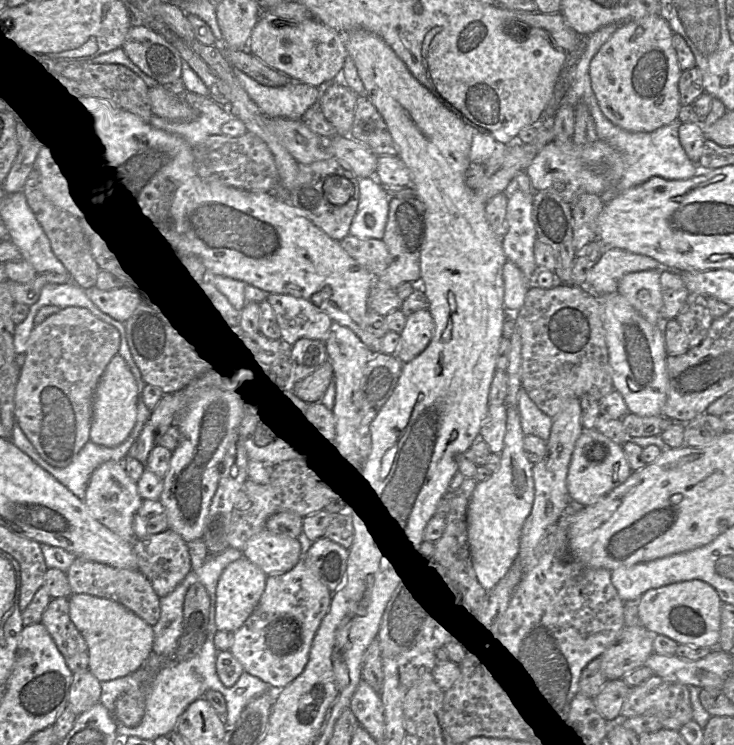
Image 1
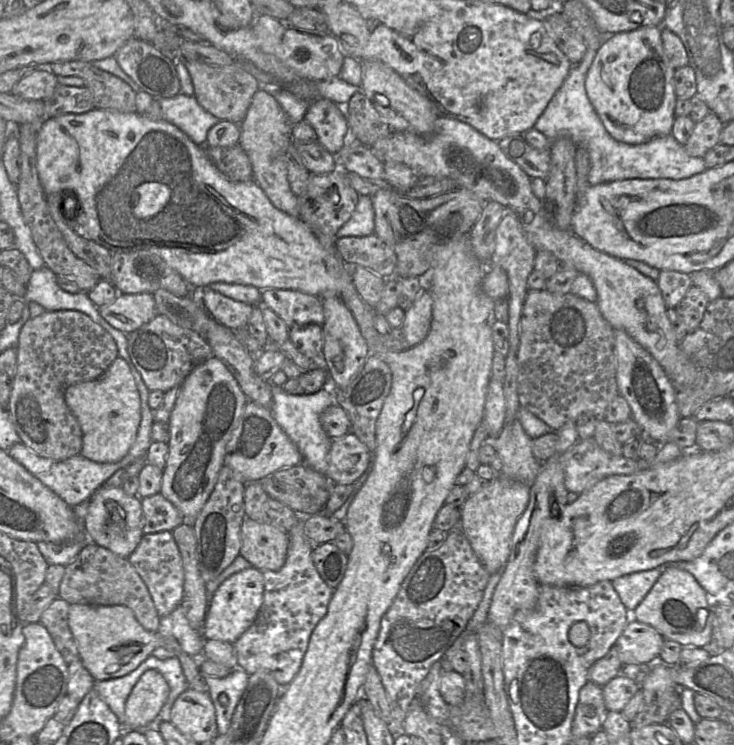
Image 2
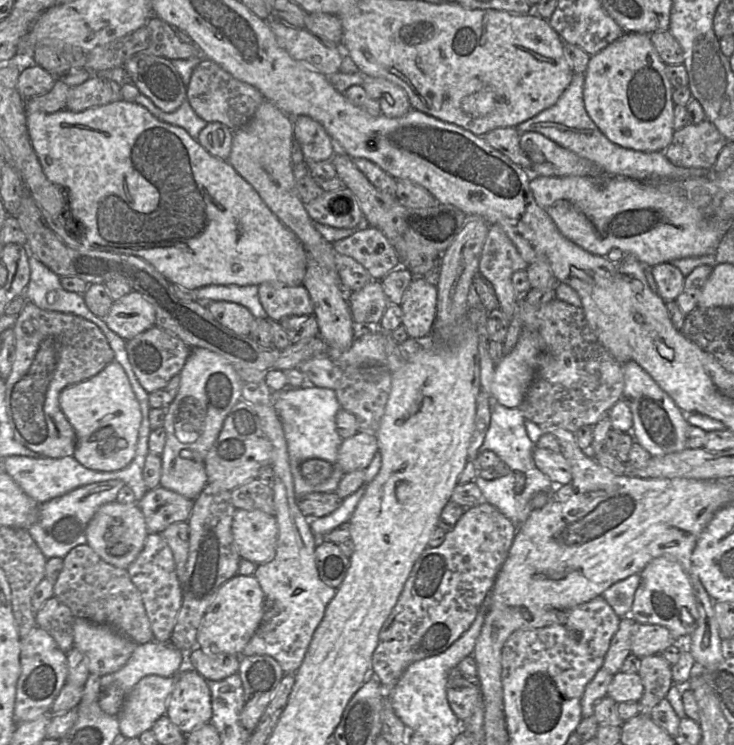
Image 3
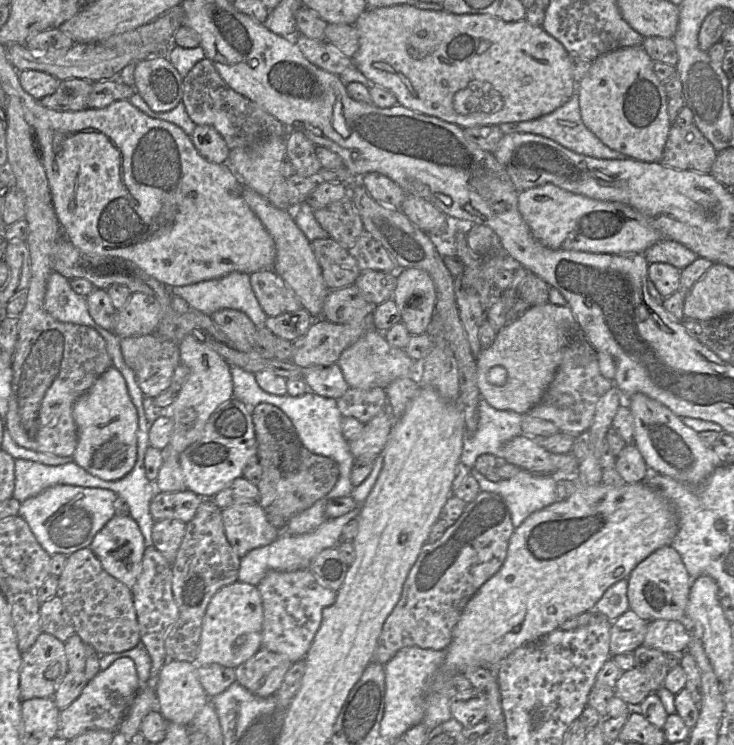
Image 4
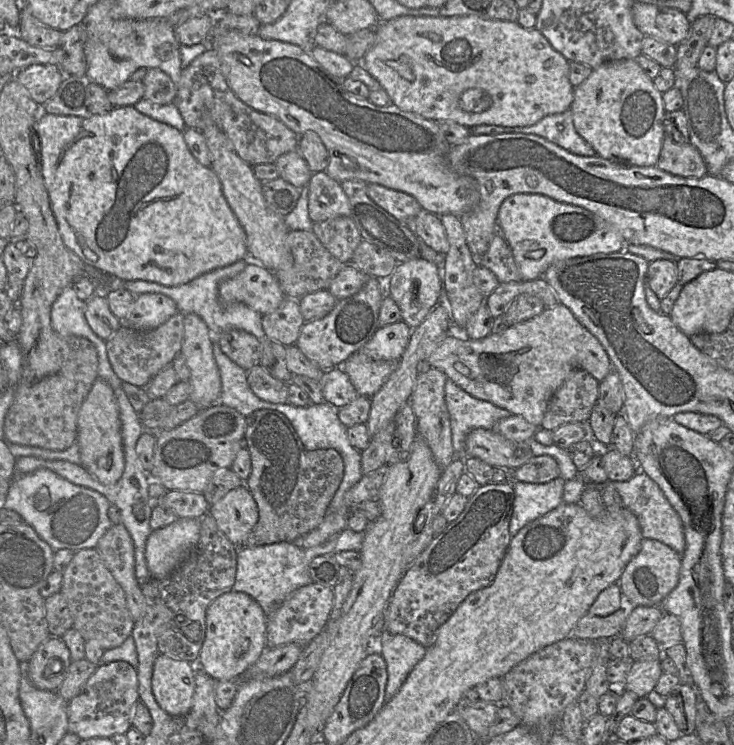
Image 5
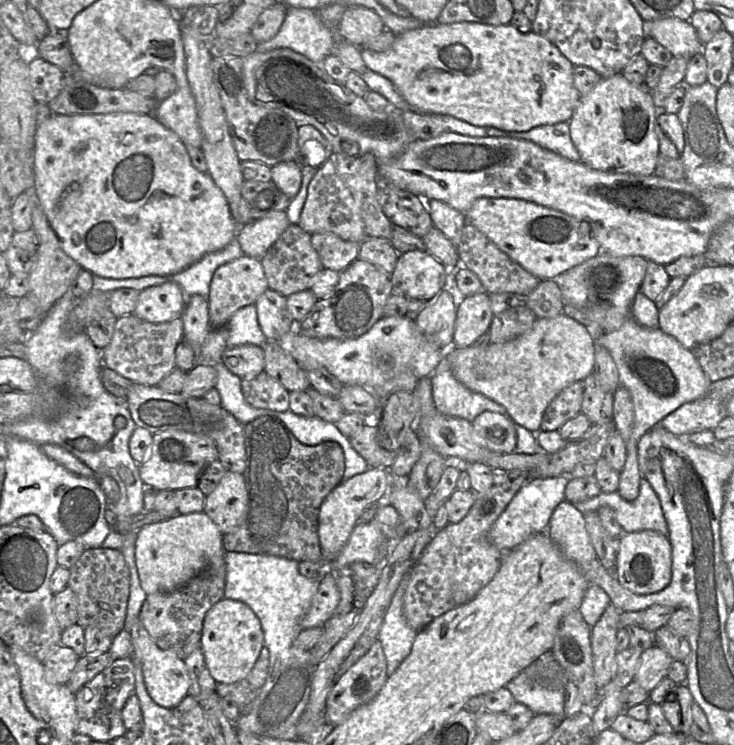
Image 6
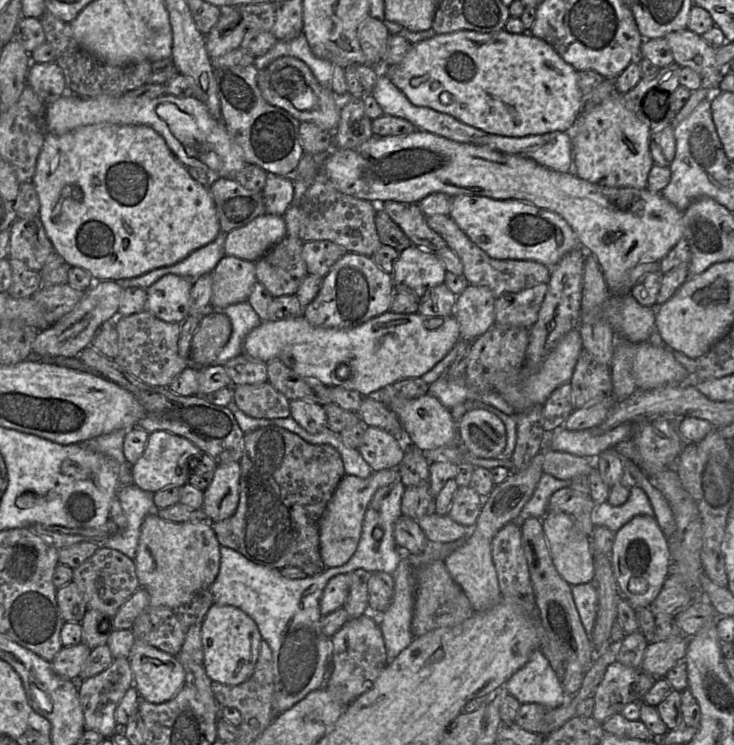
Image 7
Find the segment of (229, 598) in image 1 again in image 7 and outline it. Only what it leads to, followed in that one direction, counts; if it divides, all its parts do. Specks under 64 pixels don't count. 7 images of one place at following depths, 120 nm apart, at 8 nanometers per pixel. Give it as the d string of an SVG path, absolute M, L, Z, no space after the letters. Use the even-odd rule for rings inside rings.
M214 604L202 622L201 637L204 655L202 666L212 681L235 686L252 676L262 636L257 624L249 615L231 605Z

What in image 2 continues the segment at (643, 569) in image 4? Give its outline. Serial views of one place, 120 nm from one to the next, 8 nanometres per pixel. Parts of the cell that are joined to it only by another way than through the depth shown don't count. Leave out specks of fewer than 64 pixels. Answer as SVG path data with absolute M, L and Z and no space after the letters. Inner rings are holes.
M668 565L631 615L632 619L656 629L664 639L683 647L705 647L712 639L714 621L714 608L710 606L709 599L690 573Z

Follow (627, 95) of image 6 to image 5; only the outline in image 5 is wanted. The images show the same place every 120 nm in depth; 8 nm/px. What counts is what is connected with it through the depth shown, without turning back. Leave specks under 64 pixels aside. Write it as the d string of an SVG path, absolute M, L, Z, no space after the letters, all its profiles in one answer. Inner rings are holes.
M637 60L609 61L594 68L590 76L574 88L571 110L576 131L594 148L596 155L627 166L649 167L657 164L665 135L663 94L656 89Z

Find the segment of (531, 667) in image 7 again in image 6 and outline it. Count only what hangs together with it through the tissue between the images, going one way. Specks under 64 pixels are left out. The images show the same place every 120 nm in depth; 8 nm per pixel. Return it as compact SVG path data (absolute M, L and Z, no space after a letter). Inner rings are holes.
M520 672L506 684L517 703L524 704L535 715L549 714L559 721L565 717L564 692L562 687L551 687L535 681Z

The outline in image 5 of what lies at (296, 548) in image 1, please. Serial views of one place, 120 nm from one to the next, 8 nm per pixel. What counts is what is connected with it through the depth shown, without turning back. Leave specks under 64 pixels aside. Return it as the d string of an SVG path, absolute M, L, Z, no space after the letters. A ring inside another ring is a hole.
M246 483L229 491L217 503L209 507L208 513L215 519L218 528L237 548L257 524L257 504Z

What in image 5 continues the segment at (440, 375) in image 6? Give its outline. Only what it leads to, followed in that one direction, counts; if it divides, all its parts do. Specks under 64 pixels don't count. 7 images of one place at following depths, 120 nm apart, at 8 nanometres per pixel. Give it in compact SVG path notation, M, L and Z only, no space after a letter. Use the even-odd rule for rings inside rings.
M450 379L445 383L445 402L449 412L456 458L464 459L467 435L476 428L493 430L495 424L512 414L490 402L474 398Z

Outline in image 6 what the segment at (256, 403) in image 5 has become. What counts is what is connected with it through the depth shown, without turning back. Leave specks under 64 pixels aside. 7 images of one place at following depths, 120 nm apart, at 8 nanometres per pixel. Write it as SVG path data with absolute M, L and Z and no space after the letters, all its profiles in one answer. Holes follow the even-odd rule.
M222 360L213 364L217 372L215 388L221 396L221 404L224 409L232 413L243 425L264 415L276 416L276 411L255 408L244 398L241 389L242 379L232 373Z

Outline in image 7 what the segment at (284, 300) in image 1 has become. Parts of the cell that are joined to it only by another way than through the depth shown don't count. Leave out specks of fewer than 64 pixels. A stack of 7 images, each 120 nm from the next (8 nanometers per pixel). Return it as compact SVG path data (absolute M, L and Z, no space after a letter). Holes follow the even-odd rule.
M225 255L212 272L213 311L223 311L232 304L244 302L258 281L255 262Z

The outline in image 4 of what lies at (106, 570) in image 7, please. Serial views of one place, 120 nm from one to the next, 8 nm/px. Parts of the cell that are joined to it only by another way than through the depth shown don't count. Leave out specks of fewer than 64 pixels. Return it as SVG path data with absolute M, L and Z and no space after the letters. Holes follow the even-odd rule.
M90 547L68 555L56 595L72 618L75 633L99 655L130 650L141 641L132 590L103 569Z

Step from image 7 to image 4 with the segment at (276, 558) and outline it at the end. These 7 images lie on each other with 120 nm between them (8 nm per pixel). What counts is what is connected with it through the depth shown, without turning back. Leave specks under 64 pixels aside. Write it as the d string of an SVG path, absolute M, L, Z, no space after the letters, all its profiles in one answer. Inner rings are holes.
M261 403L252 409L251 414L257 459L263 469L257 485L259 504L268 521L278 530L283 530L294 516L310 508L333 489L339 479L339 466L334 459L314 454L305 448L292 421L280 408Z

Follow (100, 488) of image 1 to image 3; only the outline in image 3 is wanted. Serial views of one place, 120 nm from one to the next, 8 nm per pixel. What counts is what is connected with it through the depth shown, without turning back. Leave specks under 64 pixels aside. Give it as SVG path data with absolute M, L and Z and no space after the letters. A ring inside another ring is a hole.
M113 501L102 505L86 528L87 544L106 563L127 570L142 551L148 530L139 502L121 504Z

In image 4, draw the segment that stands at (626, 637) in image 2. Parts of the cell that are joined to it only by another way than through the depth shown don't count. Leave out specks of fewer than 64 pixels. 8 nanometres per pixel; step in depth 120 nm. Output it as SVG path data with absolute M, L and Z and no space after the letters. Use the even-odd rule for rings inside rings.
M659 619L649 622L643 645L663 653L685 652L690 640L691 633L681 622Z

